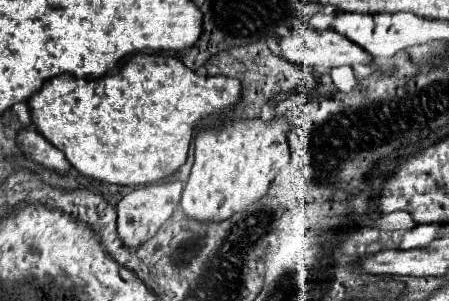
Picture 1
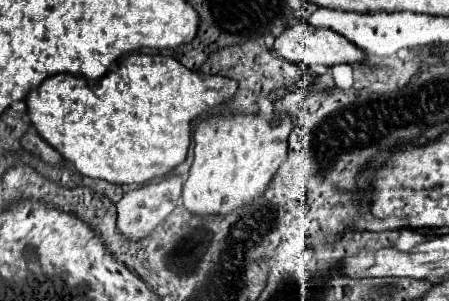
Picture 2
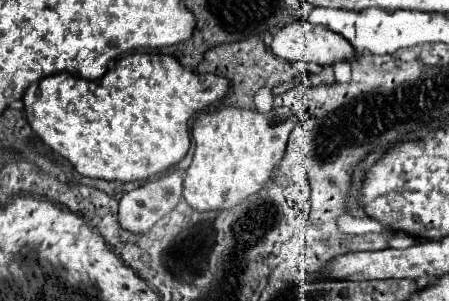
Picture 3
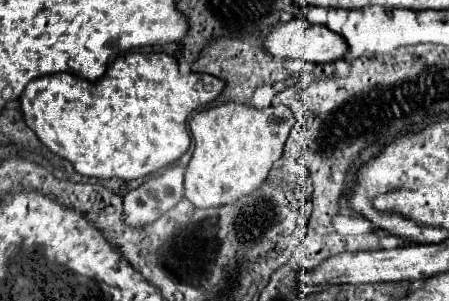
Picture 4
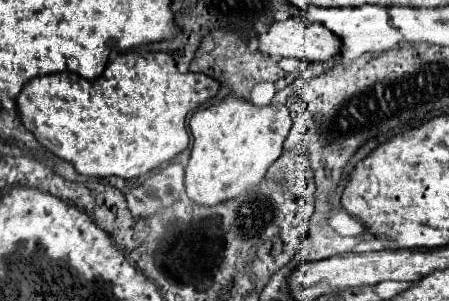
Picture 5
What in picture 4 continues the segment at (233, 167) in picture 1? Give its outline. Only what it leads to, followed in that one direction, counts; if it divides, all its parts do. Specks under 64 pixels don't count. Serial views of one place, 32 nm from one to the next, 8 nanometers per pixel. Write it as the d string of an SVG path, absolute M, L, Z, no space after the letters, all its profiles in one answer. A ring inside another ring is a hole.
M228 102L206 112L198 112L190 120L194 154L184 178L184 196L188 202L196 208L218 208L234 204L240 196L248 196L248 192L260 188L268 178L272 164L282 158L292 126L294 116L282 104L258 110Z

